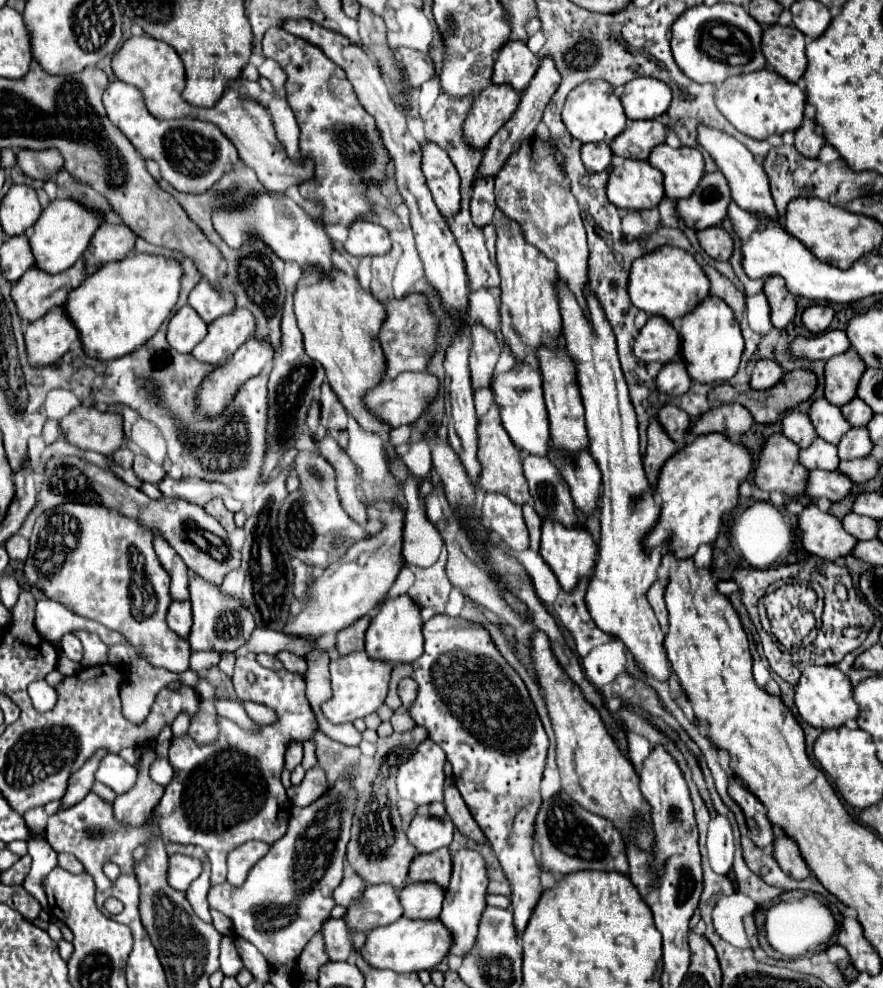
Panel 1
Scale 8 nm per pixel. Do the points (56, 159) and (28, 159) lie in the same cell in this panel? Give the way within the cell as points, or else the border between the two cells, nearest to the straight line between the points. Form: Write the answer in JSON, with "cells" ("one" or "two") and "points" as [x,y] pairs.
{"cells":"one","points":[[42,157]]}

